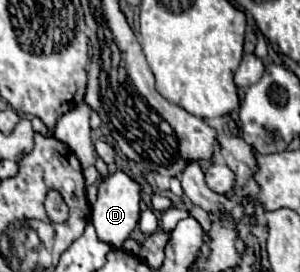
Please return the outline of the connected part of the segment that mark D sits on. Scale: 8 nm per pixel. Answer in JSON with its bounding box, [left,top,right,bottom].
[91,170,141,248]

